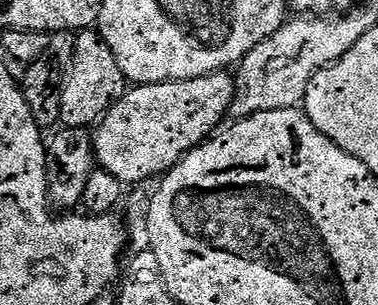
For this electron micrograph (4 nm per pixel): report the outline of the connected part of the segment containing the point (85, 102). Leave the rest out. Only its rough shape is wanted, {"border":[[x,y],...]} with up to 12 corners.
{"border":[[97,30],[77,32],[62,127],[93,128],[128,81]]}

